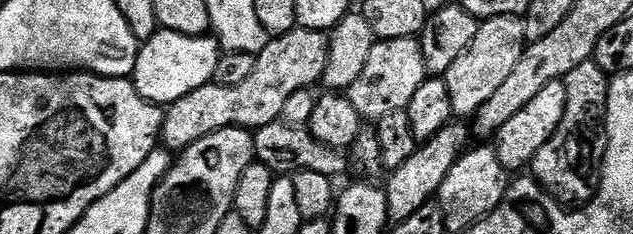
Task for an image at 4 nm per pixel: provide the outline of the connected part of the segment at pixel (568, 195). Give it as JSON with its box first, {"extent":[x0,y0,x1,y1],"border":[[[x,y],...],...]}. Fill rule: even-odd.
{"extent":[529,59,608,206],"border":[[[594,59],[581,62],[577,70],[565,77],[563,85],[567,91],[567,105],[561,126],[557,126],[553,138],[549,138],[549,142],[545,142],[541,150],[537,150],[535,159],[529,165],[539,185],[564,206],[590,204],[599,191],[599,182],[603,179],[603,153],[607,150],[607,137],[603,134],[595,136],[591,120],[602,121],[606,117],[608,83],[608,73],[603,72]]]}

